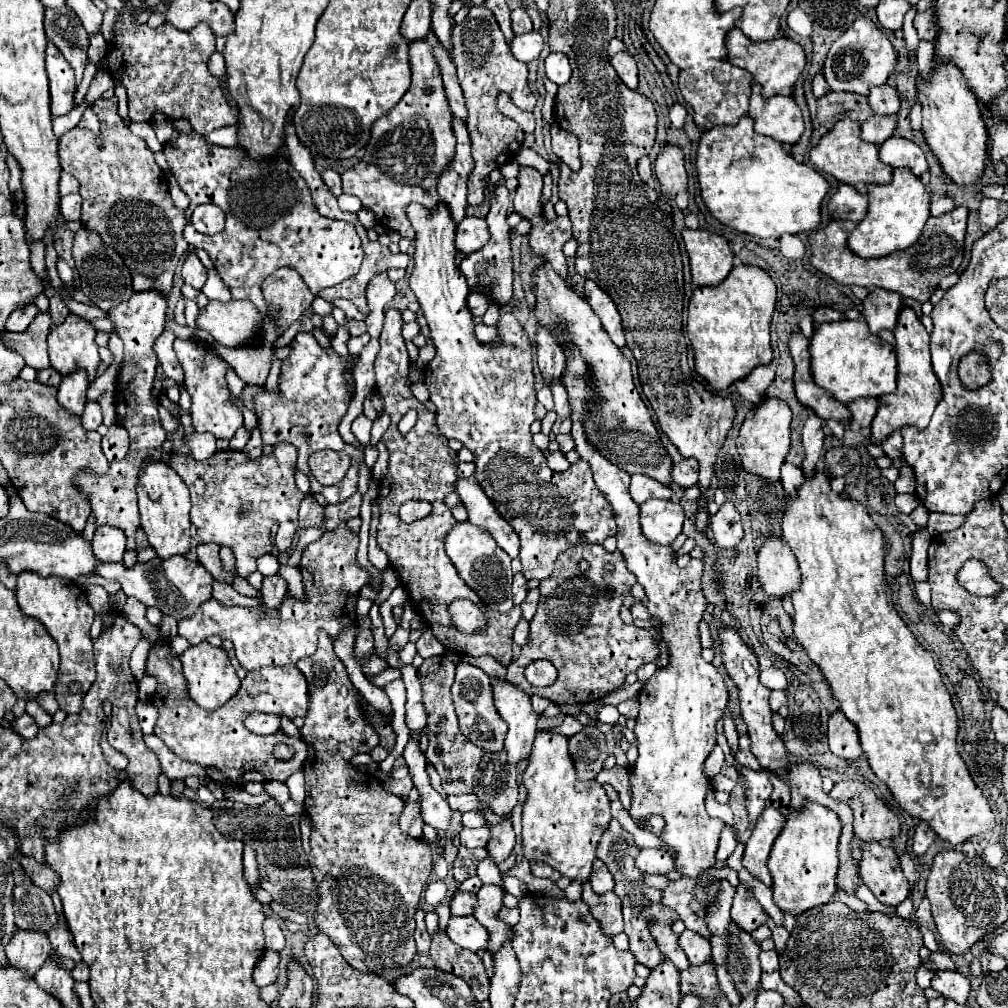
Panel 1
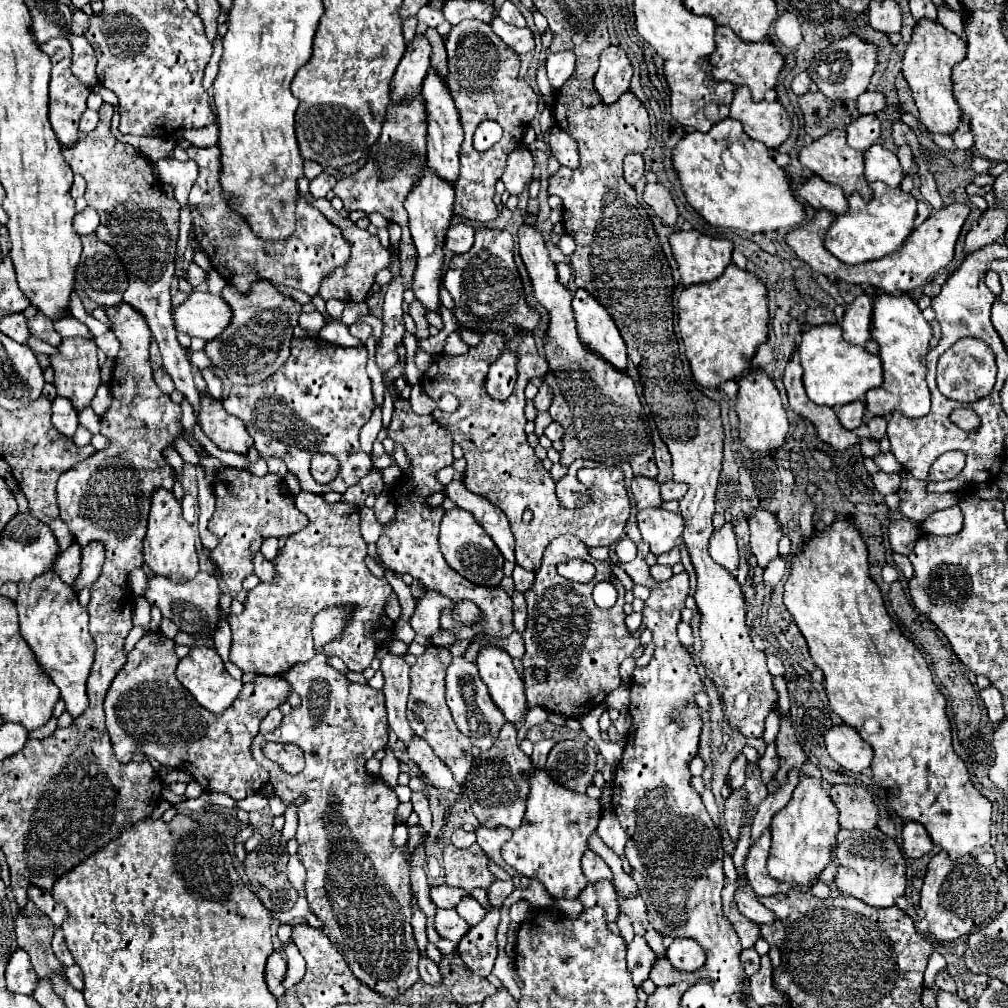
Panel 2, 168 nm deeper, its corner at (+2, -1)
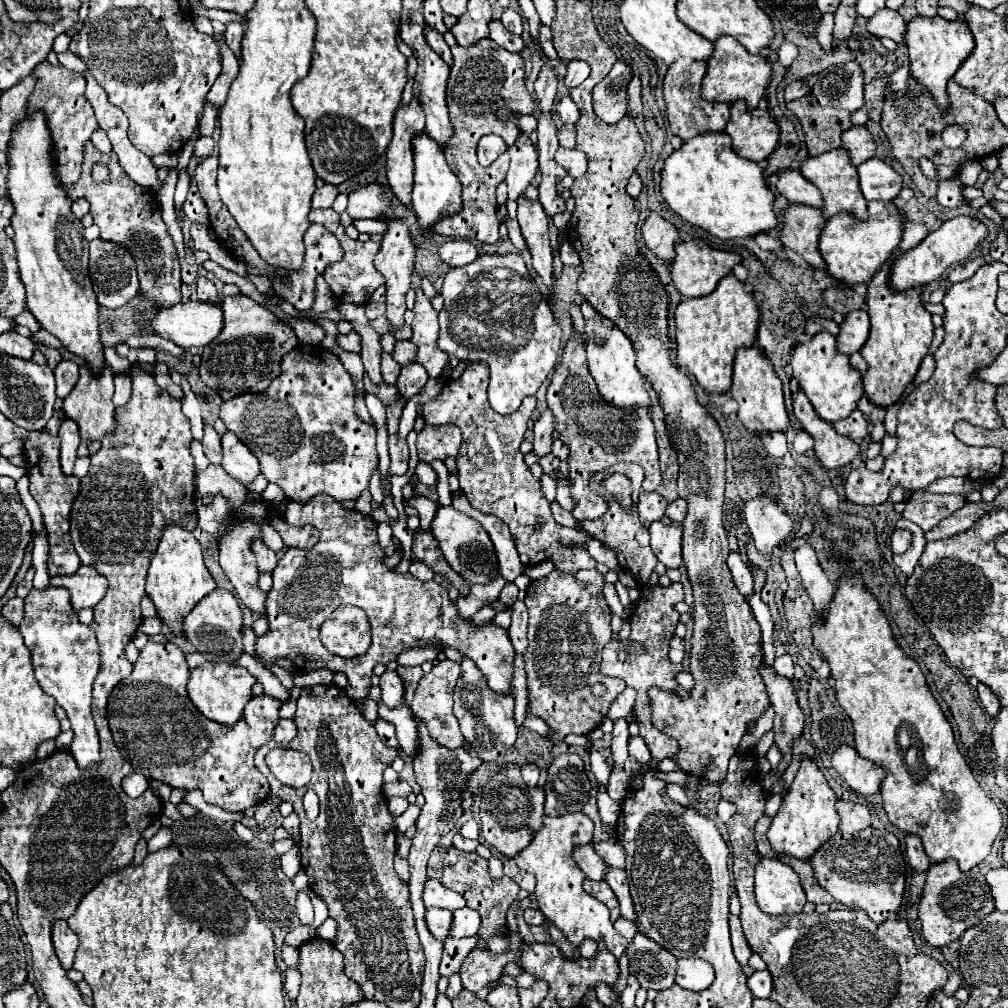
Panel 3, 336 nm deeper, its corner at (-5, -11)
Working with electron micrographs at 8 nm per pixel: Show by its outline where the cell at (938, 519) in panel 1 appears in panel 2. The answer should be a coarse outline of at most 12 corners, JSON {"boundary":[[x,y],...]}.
{"boundary":[[960,506],[928,516],[922,530],[928,534],[958,534],[964,524]]}

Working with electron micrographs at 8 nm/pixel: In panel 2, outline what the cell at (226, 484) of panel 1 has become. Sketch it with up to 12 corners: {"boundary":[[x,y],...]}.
{"boundary":[[226,468],[212,484],[210,558],[242,590],[262,542],[308,524],[276,474]]}

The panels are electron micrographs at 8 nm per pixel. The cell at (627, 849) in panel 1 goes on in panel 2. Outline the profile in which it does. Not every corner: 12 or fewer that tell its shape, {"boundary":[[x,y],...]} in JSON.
{"boundary":[[640,936],[628,946],[628,970],[640,988],[656,954]]}

